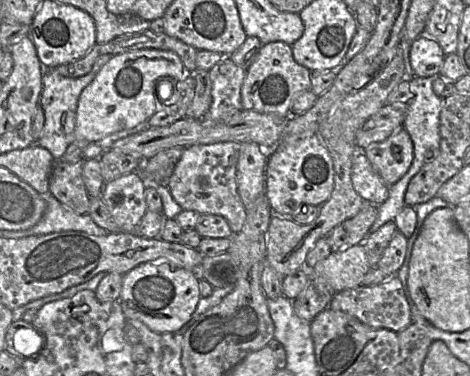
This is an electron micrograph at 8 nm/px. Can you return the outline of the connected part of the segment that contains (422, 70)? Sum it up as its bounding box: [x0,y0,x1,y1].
[409,34,445,78]

